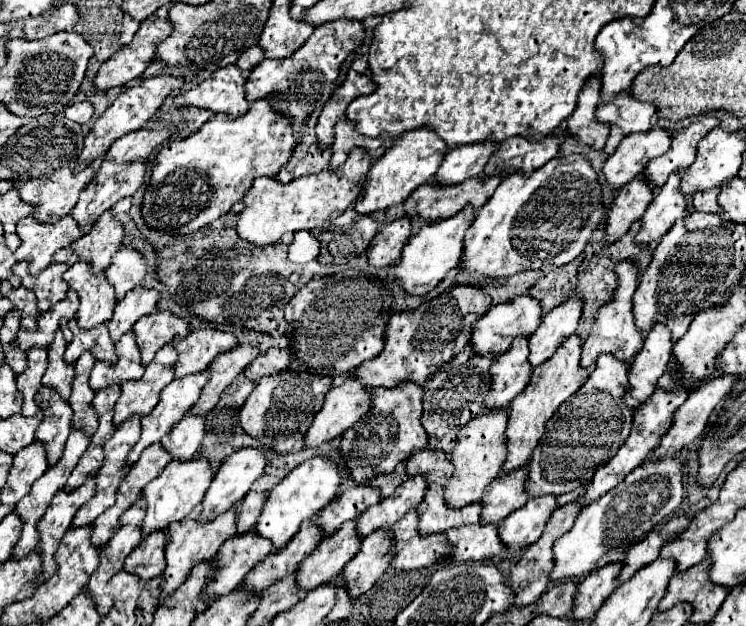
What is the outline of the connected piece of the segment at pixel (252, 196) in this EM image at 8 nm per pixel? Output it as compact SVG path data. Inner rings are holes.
M353 149L347 161L337 171L321 171L315 175L305 175L293 179L287 185L271 177L257 177L251 183L243 209L239 211L239 221L235 225L235 231L243 241L255 247L267 247L279 243L285 233L317 229L337 219L347 207L353 205L353 201L357 201L357 197L363 191L369 169L371 169L369 155L363 149Z

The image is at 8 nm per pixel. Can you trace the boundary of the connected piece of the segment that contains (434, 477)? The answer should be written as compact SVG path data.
M425 449L409 457L409 461L405 463L405 473L409 477L415 477L415 475L425 477L427 487L431 483L445 487L451 479L453 463L449 461L449 457L445 457L445 453L431 453L431 449Z

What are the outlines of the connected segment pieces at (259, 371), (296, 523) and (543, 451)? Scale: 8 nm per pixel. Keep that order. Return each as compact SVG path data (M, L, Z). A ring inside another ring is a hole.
M269 349L267 353L259 355L249 369L245 369L245 377L251 381L257 381L265 375L277 375L289 367L291 353L289 349Z
M313 457L305 463L301 463L299 467L295 467L281 483L277 483L273 487L273 491L269 493L261 517L257 519L255 525L255 533L259 537L265 537L273 543L275 551L285 549L285 545L297 535L297 531L301 529L303 521L309 521L315 513L319 513L325 505L329 505L339 489L339 469L337 465L327 459L327 457Z
M607 353L601 355L585 385L563 403L553 419L549 419L545 437L541 445L537 445L527 467L525 493L529 493L529 497L563 495L577 487L585 487L597 467L605 465L605 461L617 453L619 445L629 437L633 421L629 407L623 403L625 389L629 389L627 365Z

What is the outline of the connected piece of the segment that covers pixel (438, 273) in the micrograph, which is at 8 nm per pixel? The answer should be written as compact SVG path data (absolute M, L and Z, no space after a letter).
M465 207L463 211L459 211L457 215L445 221L423 225L417 235L409 237L401 253L401 261L395 263L393 267L393 277L407 295L425 295L433 291L443 281L447 271L457 269L459 257L463 251L463 237L469 225L473 223L473 217L475 217L475 209Z

